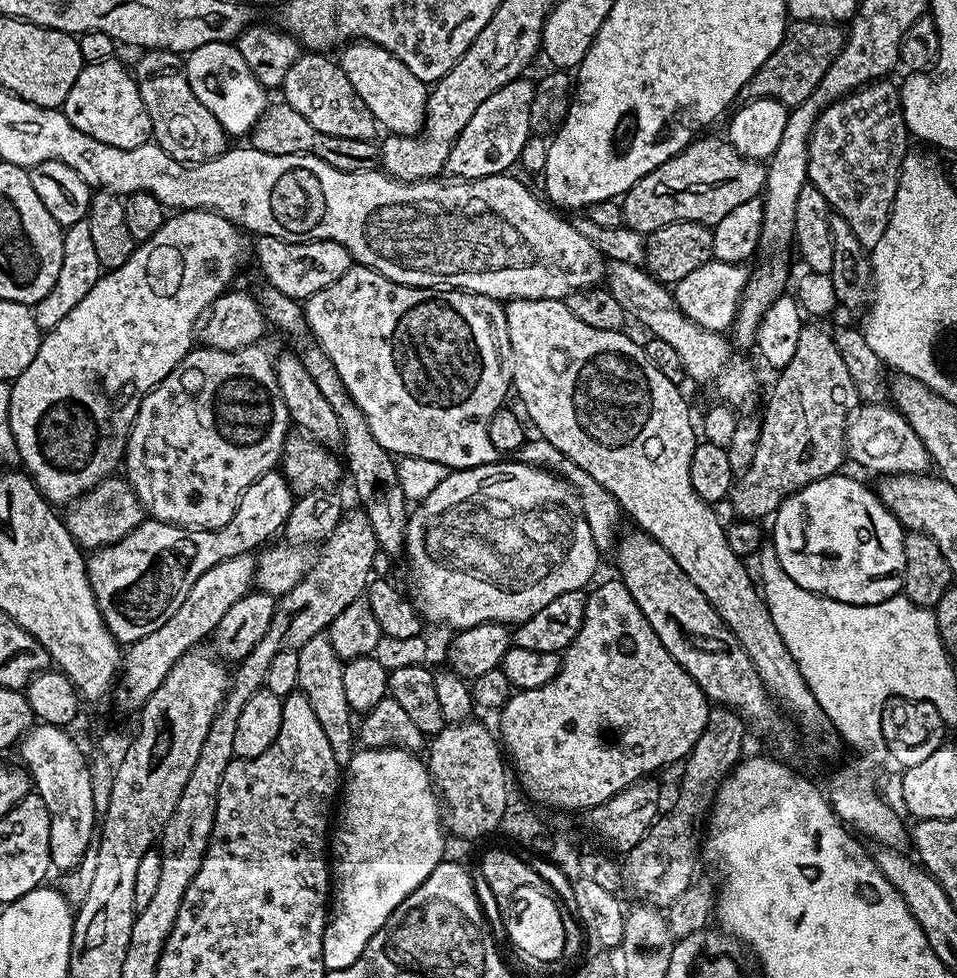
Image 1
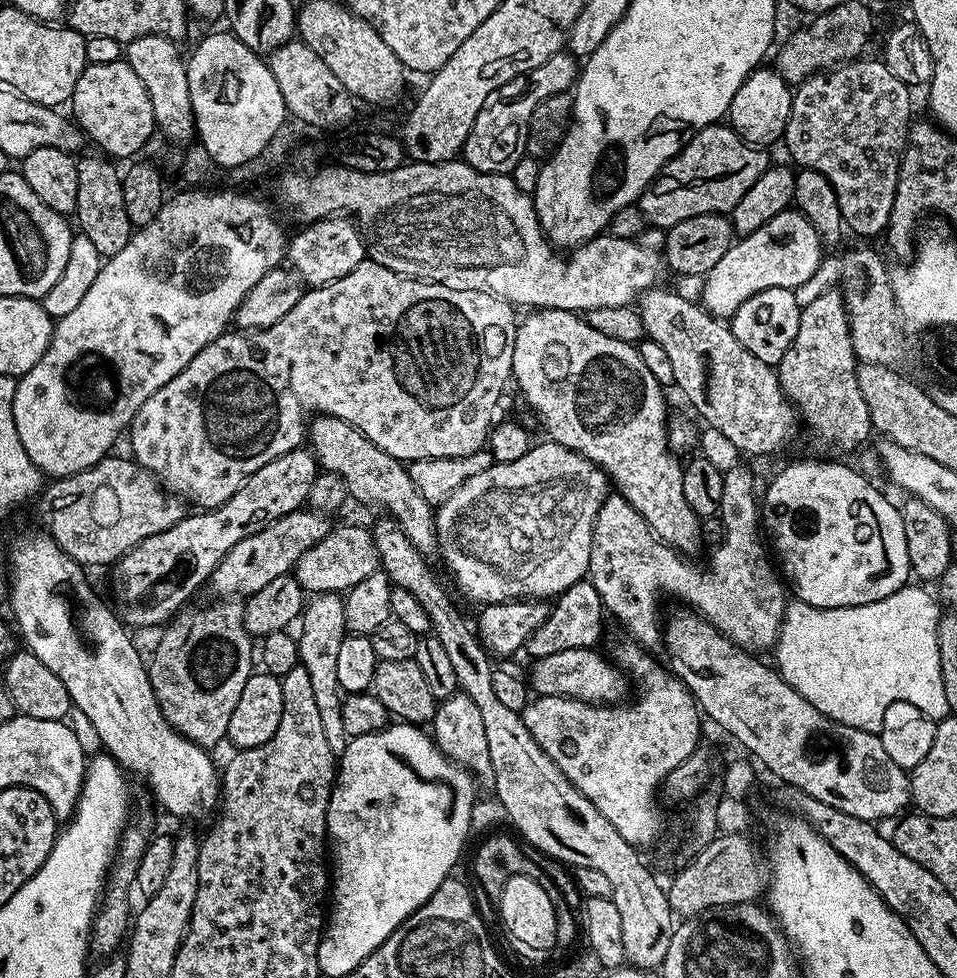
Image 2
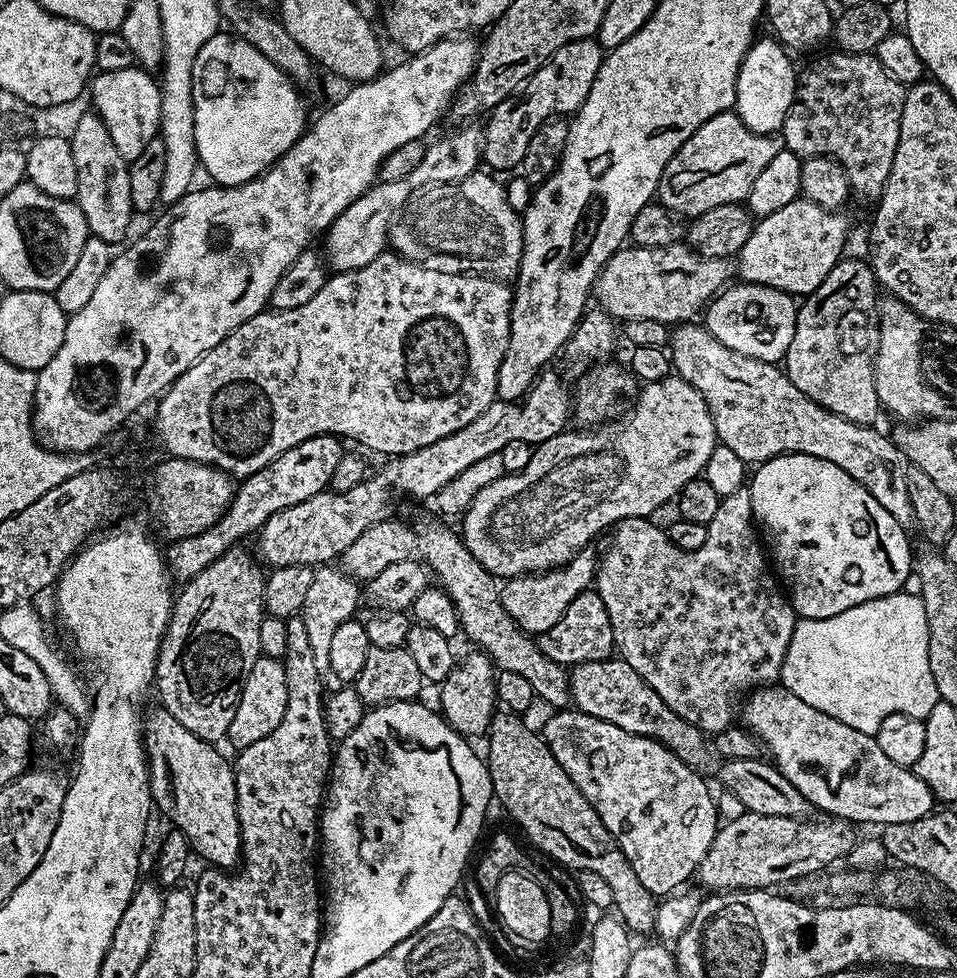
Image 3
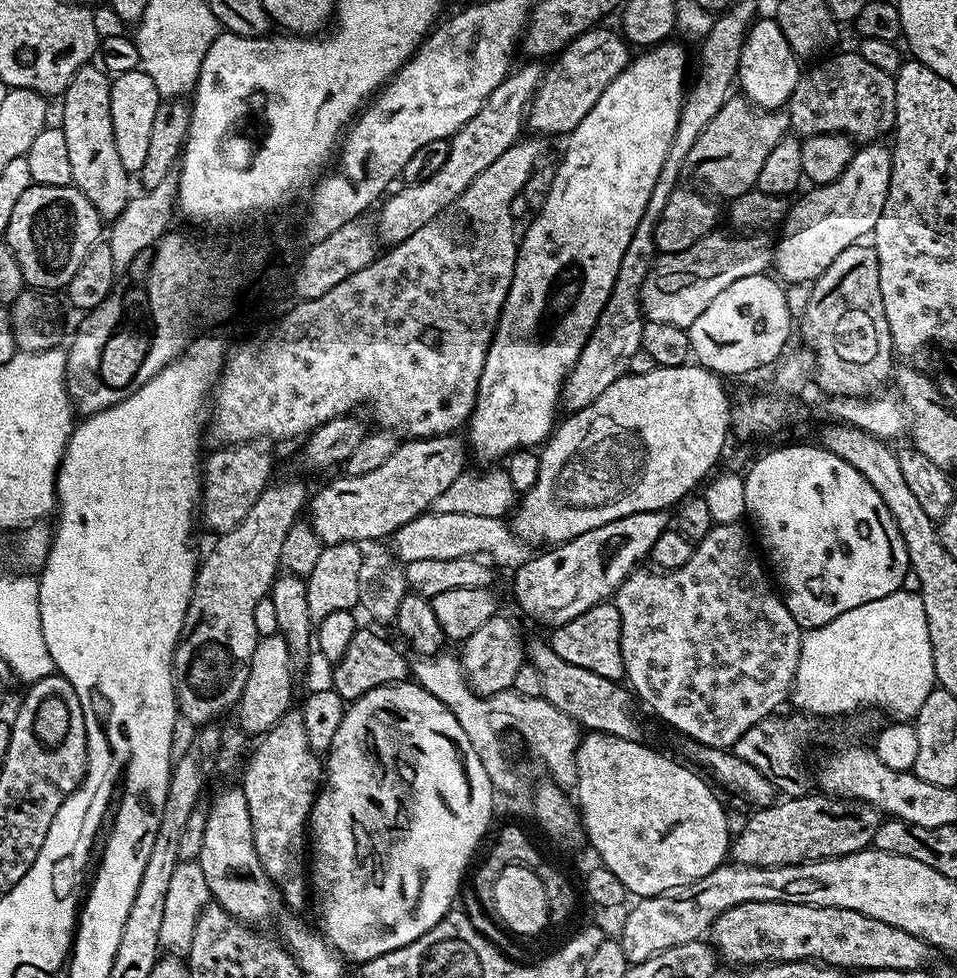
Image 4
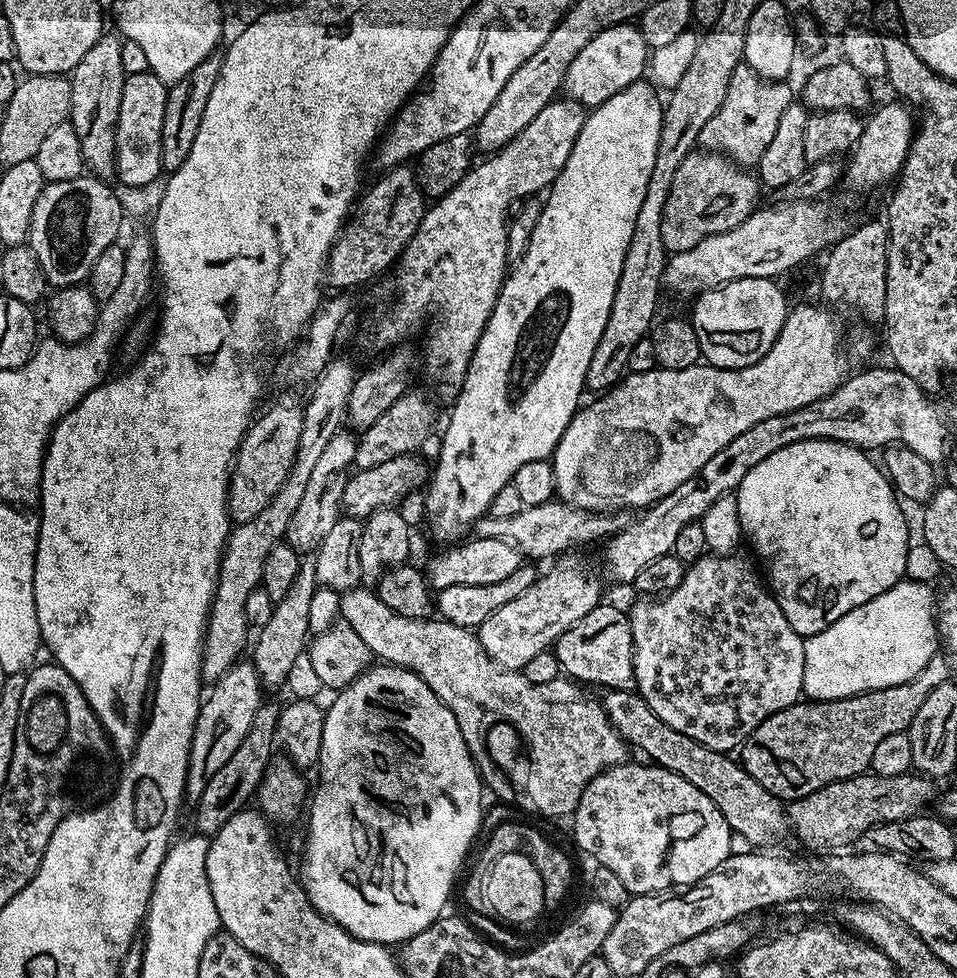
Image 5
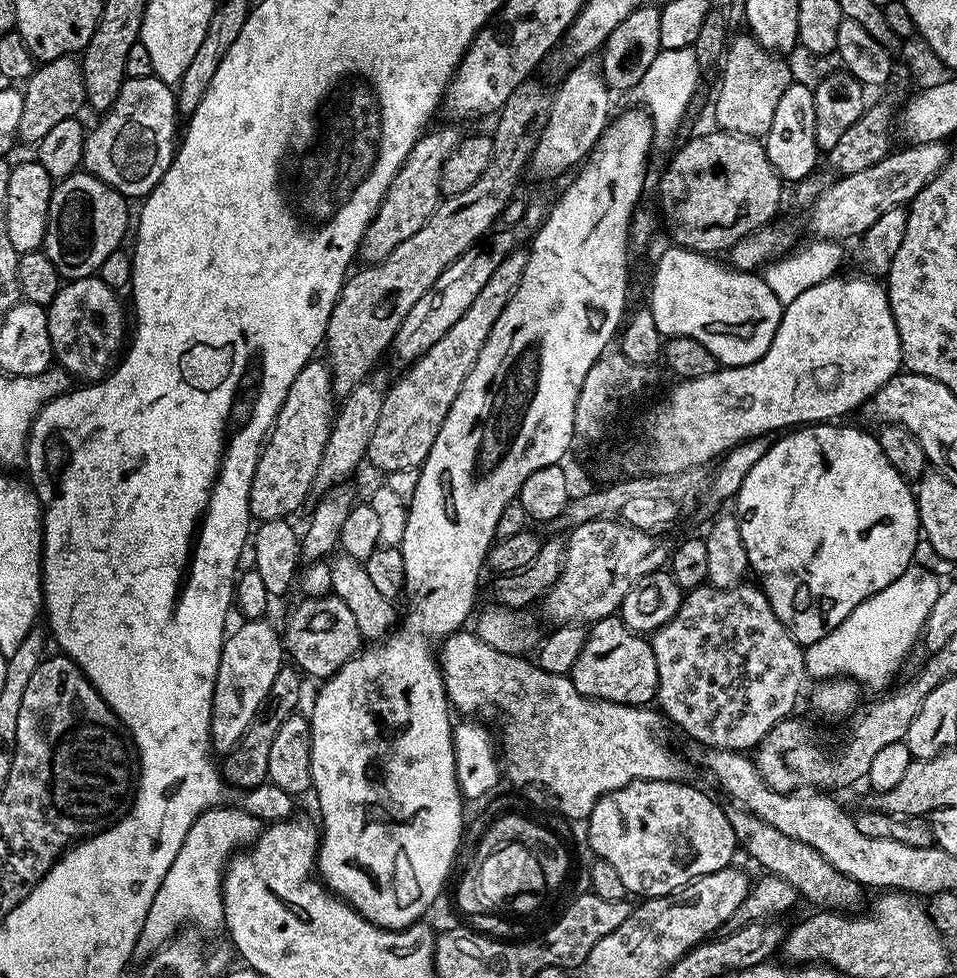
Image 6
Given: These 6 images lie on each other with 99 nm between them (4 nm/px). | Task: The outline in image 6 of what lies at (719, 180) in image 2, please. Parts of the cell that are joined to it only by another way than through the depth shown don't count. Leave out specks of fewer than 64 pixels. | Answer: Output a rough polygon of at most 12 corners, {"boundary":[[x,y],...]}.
{"boundary":[[750,34],[724,49],[716,124],[762,138],[793,84]]}

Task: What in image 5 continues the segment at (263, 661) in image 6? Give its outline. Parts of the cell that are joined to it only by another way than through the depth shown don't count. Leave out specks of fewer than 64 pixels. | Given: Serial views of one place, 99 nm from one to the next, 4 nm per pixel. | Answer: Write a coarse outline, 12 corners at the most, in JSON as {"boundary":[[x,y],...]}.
{"boundary":[[238,662],[200,702],[184,795],[194,806],[262,703]]}

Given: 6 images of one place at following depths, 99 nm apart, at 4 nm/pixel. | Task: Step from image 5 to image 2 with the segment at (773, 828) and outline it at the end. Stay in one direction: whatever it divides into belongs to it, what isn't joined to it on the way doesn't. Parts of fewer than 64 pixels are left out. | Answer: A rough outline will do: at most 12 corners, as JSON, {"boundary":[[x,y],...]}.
{"boundary":[[315,417],[306,444],[360,504],[385,508],[419,552],[436,517],[407,467],[350,422]]}

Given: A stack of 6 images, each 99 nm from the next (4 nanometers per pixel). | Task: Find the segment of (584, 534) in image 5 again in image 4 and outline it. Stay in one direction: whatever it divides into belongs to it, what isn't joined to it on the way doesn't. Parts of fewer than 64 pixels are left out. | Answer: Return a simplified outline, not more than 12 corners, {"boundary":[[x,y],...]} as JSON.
{"boundary":[[424,513],[394,532],[393,553],[487,556],[515,570],[531,545],[505,519]]}

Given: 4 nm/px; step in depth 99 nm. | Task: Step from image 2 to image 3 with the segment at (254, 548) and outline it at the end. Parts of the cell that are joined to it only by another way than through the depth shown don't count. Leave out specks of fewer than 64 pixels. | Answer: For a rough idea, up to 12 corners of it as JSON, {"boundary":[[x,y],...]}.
{"boundary":[[537,379],[470,426],[325,490],[258,533],[269,569],[331,565],[403,496],[435,498],[515,440],[569,427],[574,396]]}

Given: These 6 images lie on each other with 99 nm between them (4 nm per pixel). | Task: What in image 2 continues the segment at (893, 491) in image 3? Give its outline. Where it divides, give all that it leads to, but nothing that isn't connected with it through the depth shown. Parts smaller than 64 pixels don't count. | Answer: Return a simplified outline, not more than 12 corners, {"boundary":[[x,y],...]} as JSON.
{"boundary":[[662,288],[639,297],[675,387],[745,457],[798,413],[773,365]]}

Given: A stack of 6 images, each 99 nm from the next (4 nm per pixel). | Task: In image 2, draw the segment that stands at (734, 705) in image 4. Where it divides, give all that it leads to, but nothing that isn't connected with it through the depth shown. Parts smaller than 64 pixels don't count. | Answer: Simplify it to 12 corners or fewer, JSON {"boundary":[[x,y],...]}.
{"boundary":[[747,463],[724,473],[708,572],[619,494],[596,515],[587,579],[645,648],[681,596],[753,654],[784,621]]}

